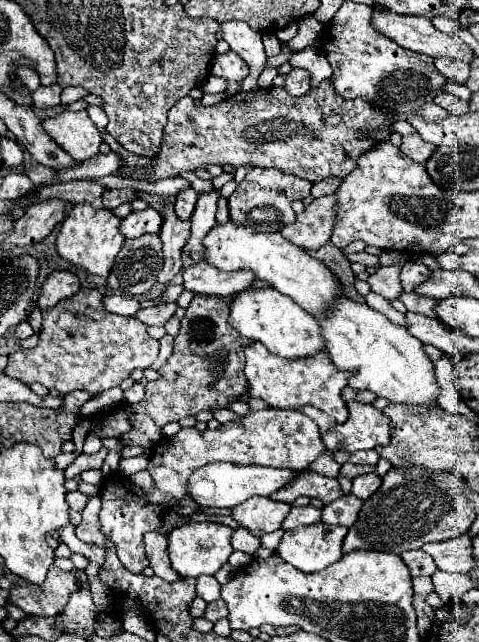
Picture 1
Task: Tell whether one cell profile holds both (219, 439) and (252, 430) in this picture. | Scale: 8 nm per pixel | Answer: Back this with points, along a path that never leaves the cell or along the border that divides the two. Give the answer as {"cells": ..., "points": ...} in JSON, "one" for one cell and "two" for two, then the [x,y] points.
{"cells":"one","points":[[236,437]]}

